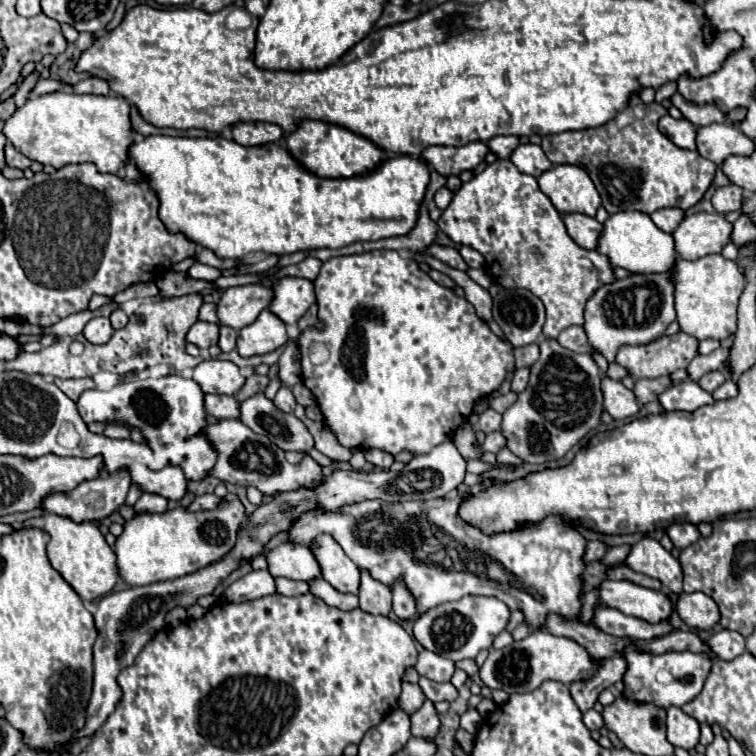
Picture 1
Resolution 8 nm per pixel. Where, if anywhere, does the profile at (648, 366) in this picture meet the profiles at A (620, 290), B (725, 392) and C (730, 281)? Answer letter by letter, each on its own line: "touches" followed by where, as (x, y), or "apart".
A: touches (633, 344)
B: apart
C: touches (689, 335)

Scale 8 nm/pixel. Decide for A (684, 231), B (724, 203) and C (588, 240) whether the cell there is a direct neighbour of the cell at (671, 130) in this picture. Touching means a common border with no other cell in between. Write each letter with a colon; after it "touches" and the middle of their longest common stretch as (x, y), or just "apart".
A: apart
B: apart
C: apart

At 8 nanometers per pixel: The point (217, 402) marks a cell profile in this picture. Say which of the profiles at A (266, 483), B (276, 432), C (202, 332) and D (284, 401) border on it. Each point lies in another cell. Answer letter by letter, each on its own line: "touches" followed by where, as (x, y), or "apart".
A: touches (228, 418)
B: touches (239, 410)
C: apart
D: apart

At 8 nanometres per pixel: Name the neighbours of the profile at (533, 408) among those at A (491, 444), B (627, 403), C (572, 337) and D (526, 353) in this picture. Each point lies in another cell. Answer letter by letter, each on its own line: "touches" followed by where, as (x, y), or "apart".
A: touches (503, 437)
B: touches (601, 392)
C: touches (571, 349)
D: touches (538, 356)

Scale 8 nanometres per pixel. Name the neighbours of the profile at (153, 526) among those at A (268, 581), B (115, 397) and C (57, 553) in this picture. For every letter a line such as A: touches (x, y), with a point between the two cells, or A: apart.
A: apart
B: apart
C: touches (115, 563)

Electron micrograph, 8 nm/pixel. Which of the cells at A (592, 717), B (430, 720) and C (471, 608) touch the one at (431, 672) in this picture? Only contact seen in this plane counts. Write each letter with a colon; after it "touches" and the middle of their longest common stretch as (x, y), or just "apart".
A: apart
B: apart
C: touches (440, 655)

